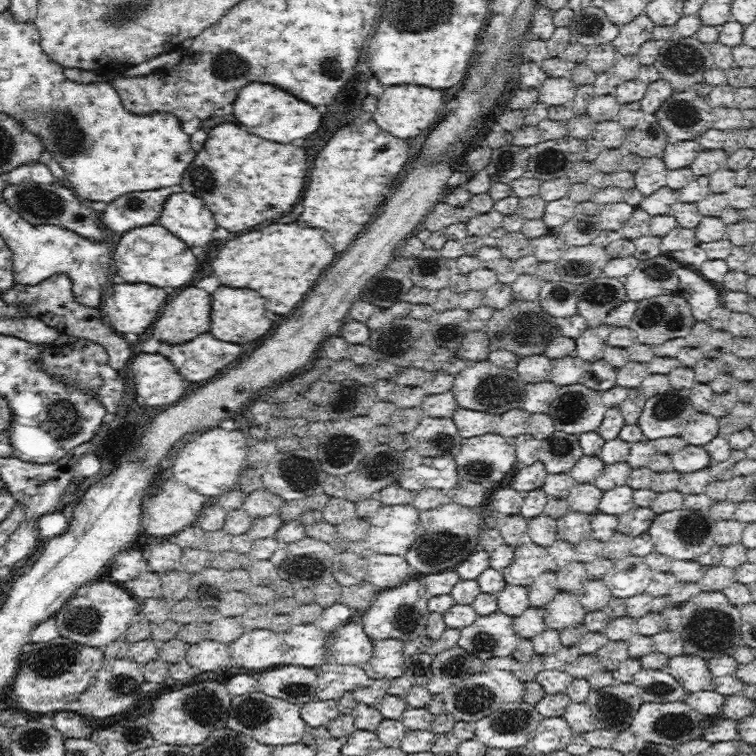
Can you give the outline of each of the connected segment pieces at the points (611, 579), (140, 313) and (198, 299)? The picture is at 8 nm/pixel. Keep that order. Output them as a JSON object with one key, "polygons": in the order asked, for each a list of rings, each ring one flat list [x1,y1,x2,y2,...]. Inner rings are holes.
{"polygons":[[[629,555,623,559,614,560,612,568,603,576,602,580,608,586,608,589,610,589,612,595,618,598,628,598,647,591,653,578,654,572,643,561,643,557]],[[116,284,112,286,112,292,108,298,104,298,104,316,110,318,111,326,122,336,128,332,142,334,158,316,160,306,166,304,168,294,162,288,156,288,152,284]],[[186,288,170,300,152,326,152,336,166,344,182,344,210,330,210,294,202,288]]]}

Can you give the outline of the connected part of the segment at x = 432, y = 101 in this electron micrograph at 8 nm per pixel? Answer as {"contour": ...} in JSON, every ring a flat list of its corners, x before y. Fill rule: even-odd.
{"contour":[[400,84,386,88,384,94,378,98,378,110,374,114,374,120,380,128,390,132,396,138,414,138,422,130,430,128,432,122,438,118,438,110,442,106,442,92,432,90,426,86,414,86,414,84]]}

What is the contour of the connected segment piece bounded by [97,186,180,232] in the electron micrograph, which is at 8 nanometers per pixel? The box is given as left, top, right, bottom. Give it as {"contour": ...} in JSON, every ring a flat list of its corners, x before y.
{"contour":[[180,186,158,188,152,192,128,192,128,196,120,196,114,202,109,202,97,220,116,232,126,232,144,224,158,224,166,198,172,192,180,192,176,188]]}

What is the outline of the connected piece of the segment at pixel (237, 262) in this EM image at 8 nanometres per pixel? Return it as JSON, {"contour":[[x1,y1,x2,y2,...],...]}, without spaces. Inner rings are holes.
{"contour":[[272,224,238,236,218,252,212,266,224,286,258,290,266,300,266,310,286,314,296,308,304,294,316,284,324,268,334,260,334,250,324,242,322,228,300,228,298,224]]}

